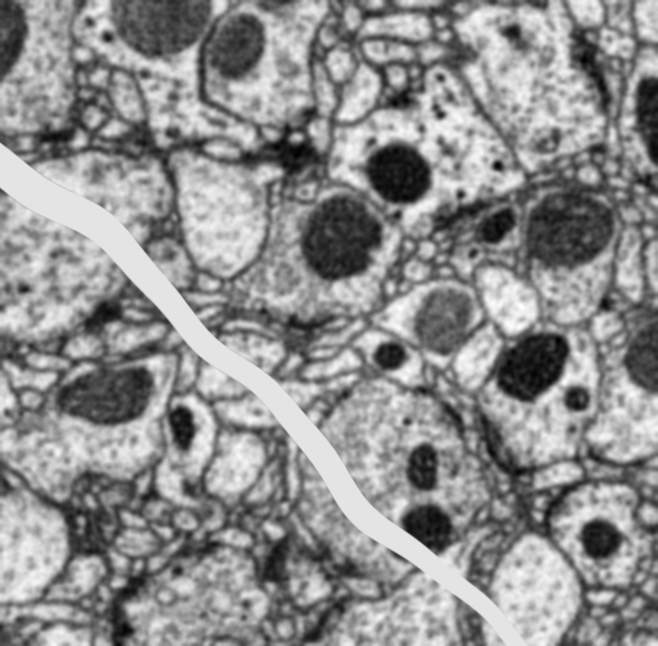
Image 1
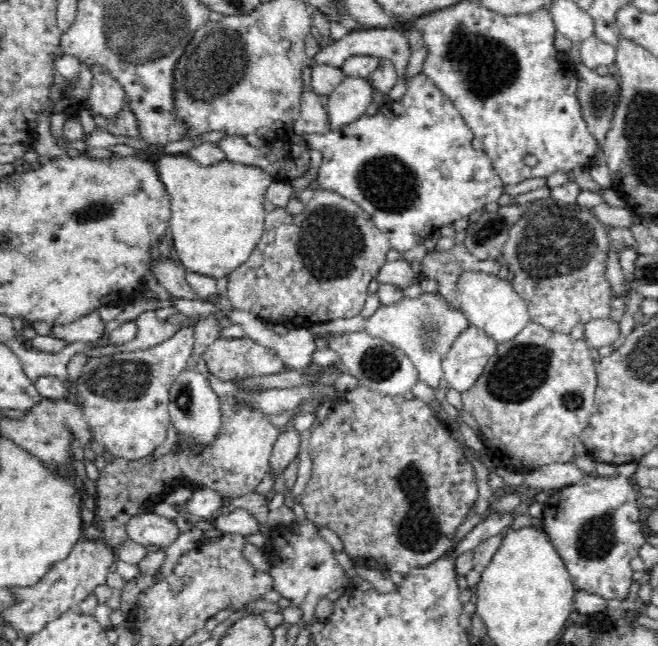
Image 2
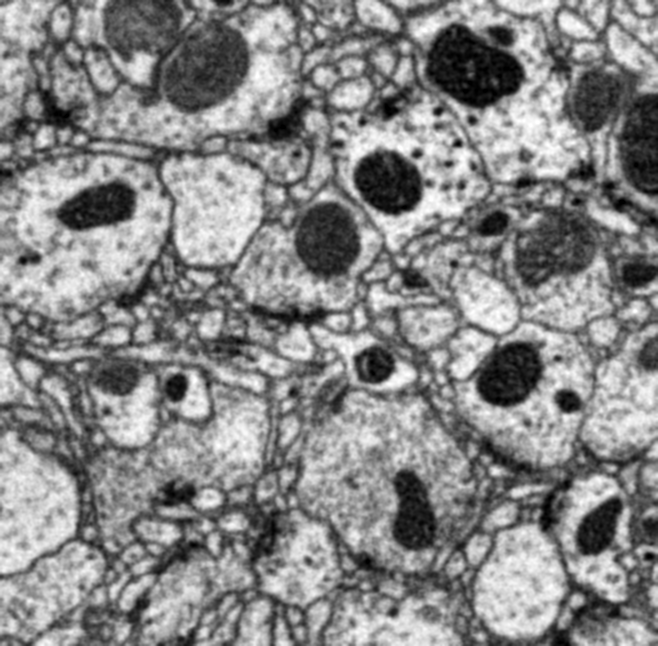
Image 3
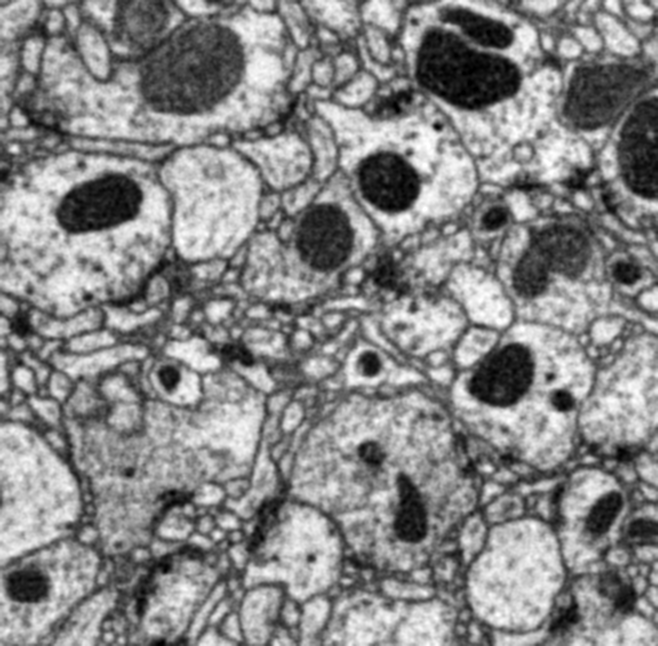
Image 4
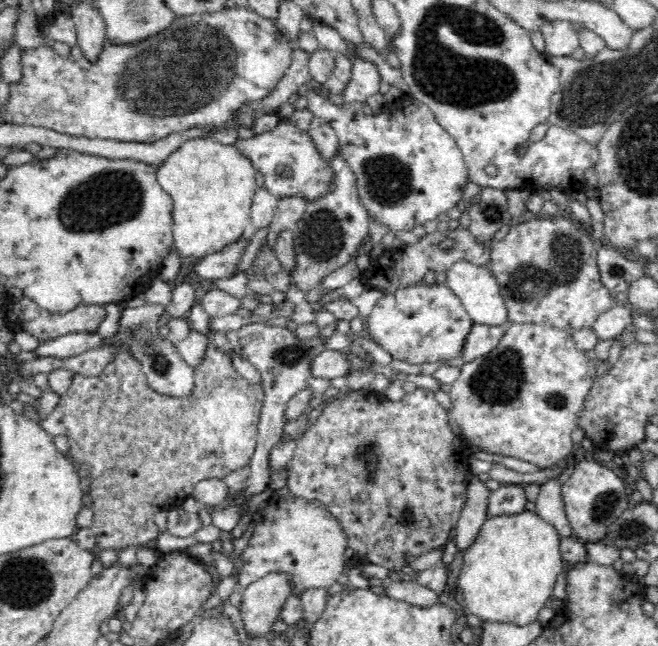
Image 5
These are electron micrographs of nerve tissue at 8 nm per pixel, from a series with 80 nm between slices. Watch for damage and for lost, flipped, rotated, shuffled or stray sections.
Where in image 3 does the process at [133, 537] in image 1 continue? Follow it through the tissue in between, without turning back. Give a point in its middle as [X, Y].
[156, 529]

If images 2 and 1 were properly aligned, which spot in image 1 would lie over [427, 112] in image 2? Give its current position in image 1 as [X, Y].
[438, 100]

